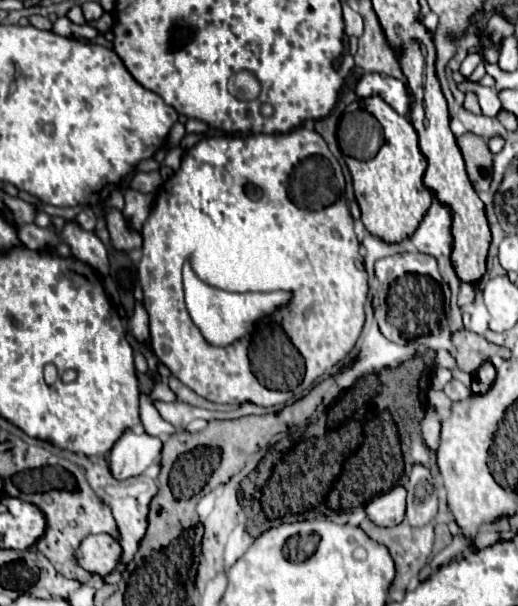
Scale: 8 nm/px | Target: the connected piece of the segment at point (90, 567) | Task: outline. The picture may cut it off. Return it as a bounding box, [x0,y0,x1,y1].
[76,534,122,576]

